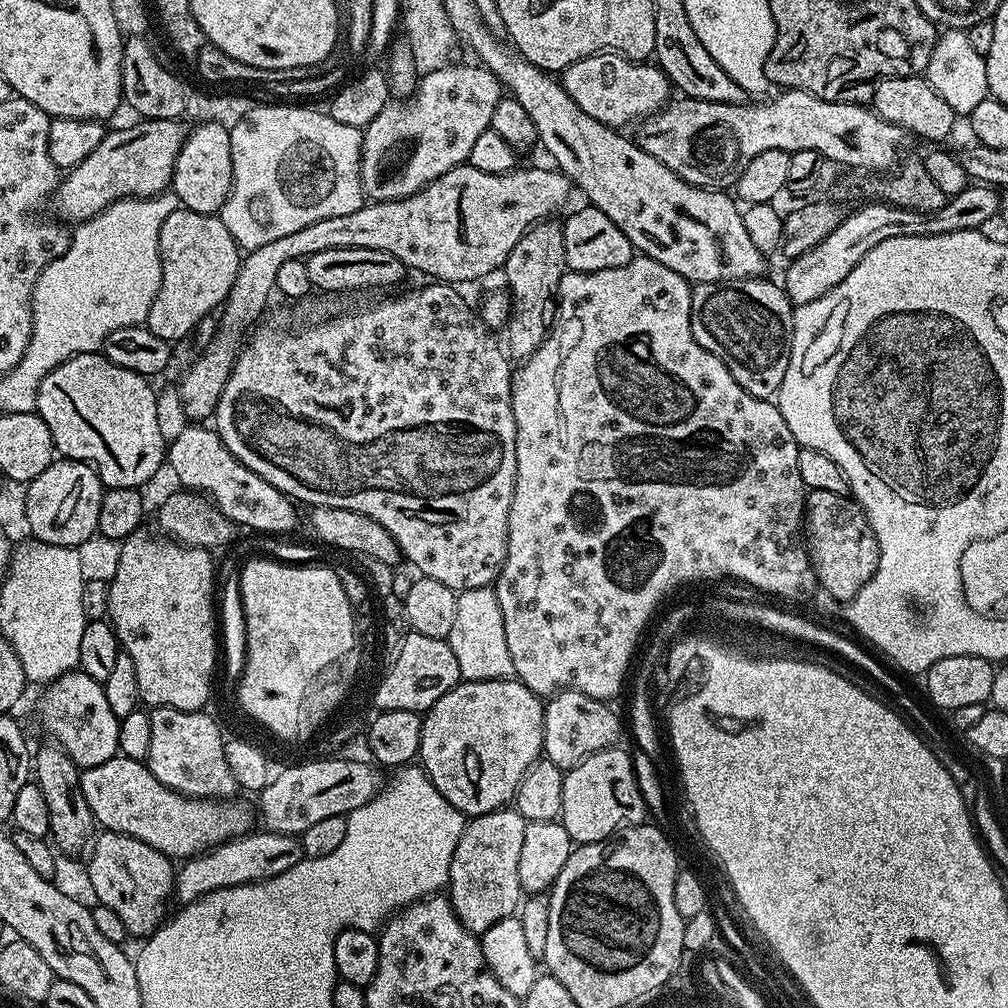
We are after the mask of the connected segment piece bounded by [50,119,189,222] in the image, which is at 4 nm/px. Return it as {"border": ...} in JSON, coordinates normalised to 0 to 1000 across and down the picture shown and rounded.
{"border":[[[140,118],[139,123],[131,123],[128,127],[119,127],[116,131],[108,130],[102,137],[101,141],[97,143],[97,149],[93,149],[93,153],[89,153],[89,157],[83,157],[81,161],[77,161],[77,165],[75,167],[70,168],[61,178],[60,182],[57,183],[55,190],[52,191],[50,195],[50,202],[53,202],[56,205],[55,213],[59,215],[61,219],[63,220],[82,220],[88,218],[89,216],[93,216],[100,210],[101,208],[105,208],[110,204],[113,200],[117,200],[118,198],[129,198],[132,196],[138,196],[141,194],[158,194],[160,190],[164,189],[170,184],[171,174],[173,173],[173,161],[177,157],[177,153],[181,149],[181,145],[183,144],[183,138],[187,136],[188,128],[186,126],[182,127],[182,122],[179,119],[144,119]]]}

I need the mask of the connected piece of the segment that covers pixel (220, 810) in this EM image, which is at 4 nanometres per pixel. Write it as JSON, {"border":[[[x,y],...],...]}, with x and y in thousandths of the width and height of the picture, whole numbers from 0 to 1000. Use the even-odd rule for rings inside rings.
{"border":[[[113,749],[105,756],[92,762],[84,762],[79,768],[81,788],[85,791],[85,800],[89,800],[92,812],[100,822],[109,825],[120,825],[129,831],[137,831],[137,835],[145,835],[145,839],[153,839],[162,849],[175,855],[182,855],[189,850],[215,841],[223,833],[234,829],[245,829],[251,824],[252,802],[239,792],[188,792],[179,786],[169,784],[153,772],[146,757],[141,754],[130,754],[121,749]]]}

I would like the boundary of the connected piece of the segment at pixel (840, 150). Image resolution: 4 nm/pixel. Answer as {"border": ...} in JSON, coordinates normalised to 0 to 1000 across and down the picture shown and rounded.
{"border":[[[791,87],[775,90],[773,94],[771,99],[762,99],[759,103],[713,103],[682,97],[668,98],[648,115],[640,115],[634,120],[633,142],[646,155],[653,157],[657,165],[665,165],[665,169],[669,169],[673,177],[685,181],[689,187],[707,188],[725,188],[736,169],[744,165],[744,157],[752,157],[752,153],[760,153],[760,149],[776,149],[783,153],[792,150],[811,150],[818,160],[826,159],[829,163],[838,163],[838,168],[864,169],[869,173],[876,172],[876,167],[885,169],[890,166],[895,155],[893,146],[897,143],[899,132],[896,127],[873,118],[864,106],[853,101],[823,101]]]}

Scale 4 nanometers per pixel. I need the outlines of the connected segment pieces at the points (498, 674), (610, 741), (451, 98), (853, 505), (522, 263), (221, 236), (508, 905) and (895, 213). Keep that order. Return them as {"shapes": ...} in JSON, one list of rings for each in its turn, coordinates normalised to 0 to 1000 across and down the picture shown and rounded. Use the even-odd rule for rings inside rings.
{"shapes":[[[[472,582],[454,589],[453,611],[443,637],[454,656],[459,674],[486,676],[505,674],[509,669],[506,645],[503,644],[498,605],[489,582]]],[[[554,687],[540,698],[539,749],[558,763],[575,758],[585,748],[606,742],[615,730],[615,714],[606,697],[590,694],[576,687]]],[[[448,62],[430,71],[420,72],[408,95],[400,102],[387,101],[379,113],[375,113],[375,117],[371,117],[371,121],[360,128],[357,176],[362,195],[366,199],[387,200],[409,194],[442,173],[442,169],[450,169],[463,160],[466,149],[470,149],[471,139],[487,128],[490,105],[494,105],[498,98],[498,84],[494,76],[485,67],[468,63]]],[[[823,486],[803,487],[798,493],[797,527],[800,529],[802,554],[810,564],[813,582],[826,596],[847,594],[851,585],[867,573],[873,553],[871,538],[856,503],[844,491],[827,490]]],[[[545,216],[531,222],[525,230],[514,236],[514,244],[506,248],[498,267],[498,275],[504,283],[508,299],[508,312],[504,315],[502,349],[509,358],[519,359],[529,353],[538,343],[550,320],[550,307],[553,305],[554,284],[562,269],[562,240],[560,223],[555,217]]],[[[178,205],[161,220],[159,229],[159,259],[161,284],[153,304],[149,304],[145,323],[157,335],[176,339],[187,333],[210,309],[225,298],[240,257],[240,247],[224,228],[217,213],[196,212],[185,205]]],[[[508,800],[467,811],[461,816],[454,839],[450,839],[442,888],[462,923],[478,927],[486,923],[490,915],[498,915],[498,911],[515,902],[518,882],[514,875],[514,847],[518,843],[520,828],[522,815]]],[[[965,182],[958,188],[954,188],[954,192],[943,195],[938,204],[924,212],[901,209],[900,206],[891,206],[880,201],[858,201],[848,207],[850,210],[842,209],[834,223],[825,232],[815,236],[815,240],[807,247],[800,248],[794,255],[784,258],[783,266],[778,270],[778,278],[776,277],[778,290],[787,303],[815,296],[815,292],[827,288],[827,284],[831,284],[831,280],[835,280],[835,276],[839,276],[839,272],[843,272],[843,268],[847,268],[847,264],[855,260],[855,256],[863,252],[867,244],[883,236],[926,234],[963,226],[975,227],[979,218],[987,216],[988,209],[992,206],[992,194],[993,191],[981,184]]]]}

